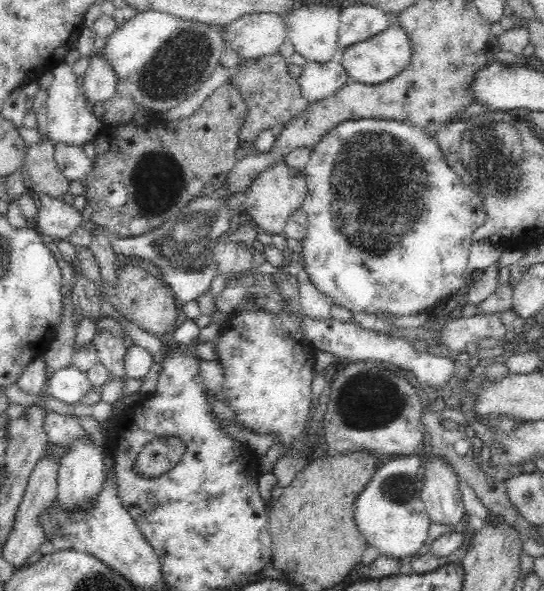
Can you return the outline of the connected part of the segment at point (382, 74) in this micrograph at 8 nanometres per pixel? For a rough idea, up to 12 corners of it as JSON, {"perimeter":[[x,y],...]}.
{"perimeter":[[398,23],[342,50],[349,81],[378,85],[412,55]]}

